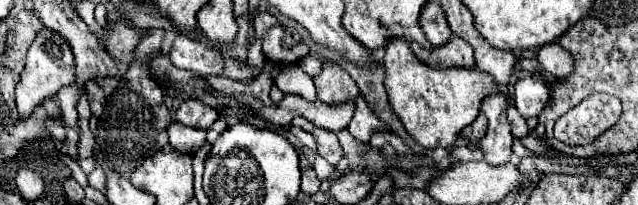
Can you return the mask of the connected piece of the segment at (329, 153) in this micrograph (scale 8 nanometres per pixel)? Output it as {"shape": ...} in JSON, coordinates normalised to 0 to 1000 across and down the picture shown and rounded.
{"shape":[[[464,571],[461,590],[458,590],[458,610],[464,610],[464,620],[473,620],[476,639],[483,639],[483,649],[489,649],[492,659],[492,678],[495,678],[495,698],[498,698],[498,756],[505,756],[511,785],[517,785],[520,805],[530,805],[530,785],[536,776],[536,717],[533,717],[533,698],[530,698],[530,668],[520,649],[520,639],[511,639],[511,629],[505,629],[505,620],[495,620],[495,610],[489,610],[486,590],[480,590],[476,571]]]}

